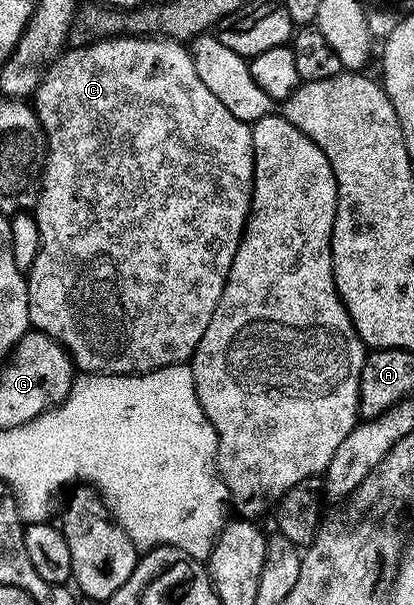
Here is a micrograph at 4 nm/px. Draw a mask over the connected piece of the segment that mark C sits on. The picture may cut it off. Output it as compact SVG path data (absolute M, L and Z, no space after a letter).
M99 37L96 43L87 43L84 47L64 50L59 58L43 72L43 80L37 85L33 96L33 110L39 118L40 132L47 134L47 172L43 175L43 192L39 195L39 204L35 207L35 227L39 230L39 248L35 251L35 260L31 263L31 271L26 272L27 300L29 301L29 324L34 330L45 333L56 339L64 351L71 356L71 362L80 372L93 375L143 375L146 371L156 371L159 367L168 367L174 363L187 363L191 354L197 349L213 313L217 309L217 301L221 297L221 289L227 280L229 269L233 265L233 257L237 251L239 238L243 236L243 227L247 223L247 212L251 210L251 178L255 168L255 154L251 148L251 127L242 123L197 77L197 69L191 60L190 50L182 42L162 37Z

